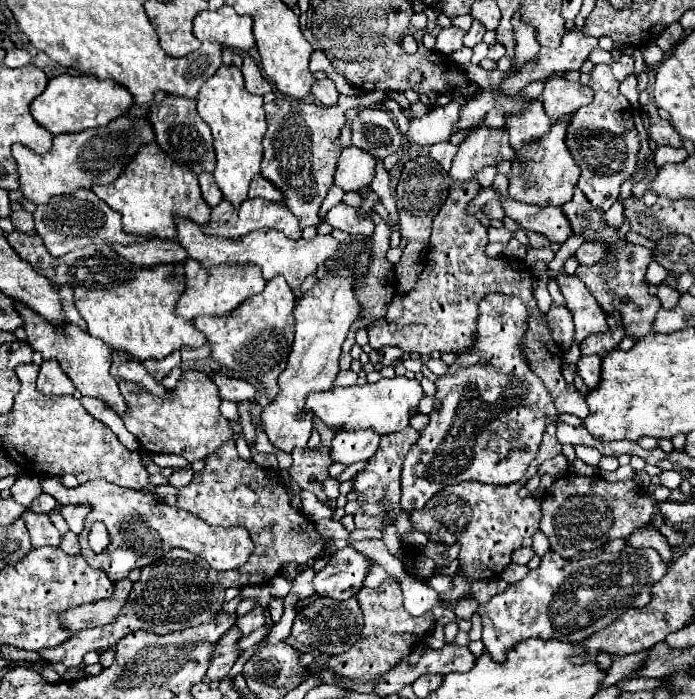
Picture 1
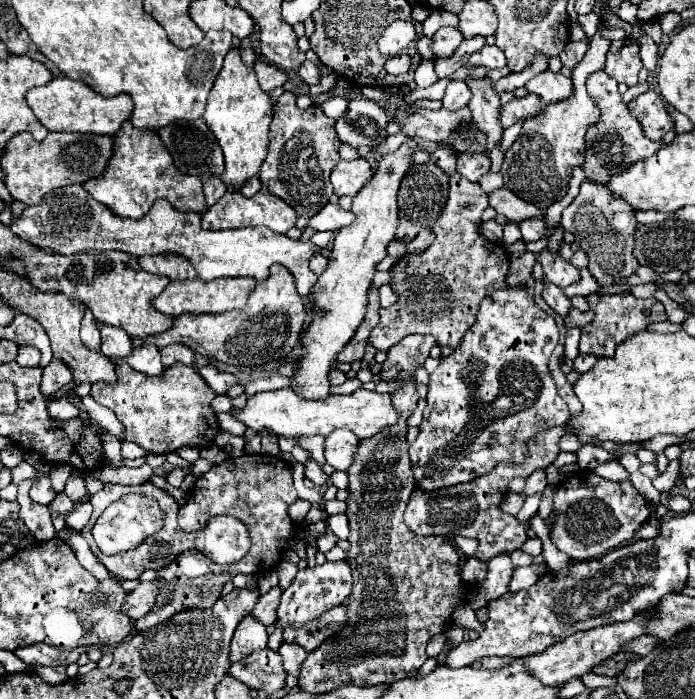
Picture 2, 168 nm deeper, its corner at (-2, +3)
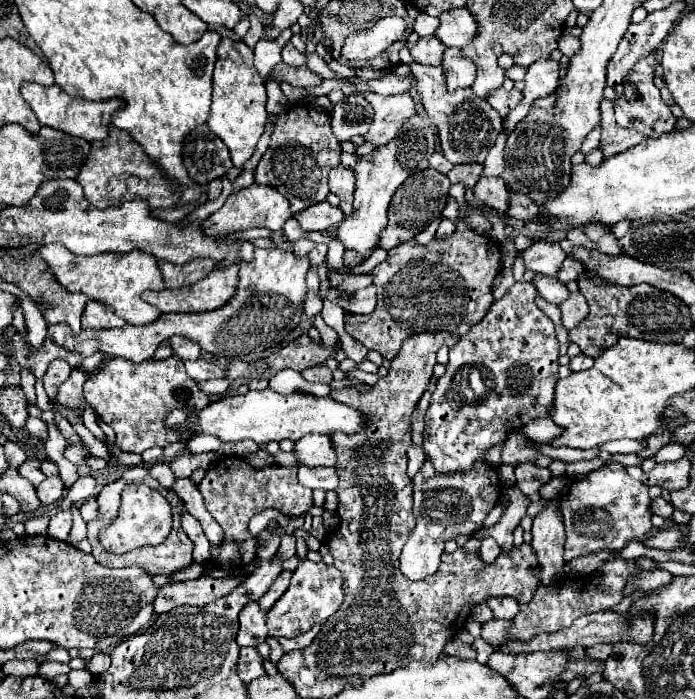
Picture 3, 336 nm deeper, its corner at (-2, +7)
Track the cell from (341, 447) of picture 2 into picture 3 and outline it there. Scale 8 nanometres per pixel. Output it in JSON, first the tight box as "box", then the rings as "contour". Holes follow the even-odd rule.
{"box":[295,434,335,466],"contour":[[[311,434],[295,442],[295,452],[305,466],[335,466],[335,446],[329,434]]]}

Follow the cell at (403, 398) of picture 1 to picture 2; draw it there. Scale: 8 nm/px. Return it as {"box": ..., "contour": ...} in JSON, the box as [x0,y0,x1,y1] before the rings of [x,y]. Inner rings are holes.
{"box":[229,386,397,438],"contour":[[[285,386],[275,392],[259,392],[251,396],[245,404],[245,408],[231,408],[229,410],[245,428],[251,428],[253,432],[269,432],[275,438],[301,438],[301,436],[327,436],[337,428],[347,428],[355,436],[371,438],[381,428],[397,424],[397,410],[391,404],[389,394],[369,392],[369,390],[355,390],[353,394],[339,394],[339,396],[327,396],[323,400],[307,400],[305,396],[299,396],[293,388]]]}

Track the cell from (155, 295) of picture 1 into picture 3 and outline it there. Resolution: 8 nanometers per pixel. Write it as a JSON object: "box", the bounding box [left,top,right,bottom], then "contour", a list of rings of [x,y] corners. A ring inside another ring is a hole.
{"box":[31,244,165,324],"contour":[[[49,244],[33,250],[31,254],[45,260],[49,266],[49,272],[55,276],[55,280],[67,288],[69,292],[81,292],[89,300],[109,304],[119,318],[123,318],[129,324],[151,324],[159,318],[159,310],[151,308],[151,304],[141,300],[141,294],[145,290],[159,290],[165,288],[161,280],[161,272],[157,268],[157,258],[147,252],[129,252],[129,254],[95,254],[95,256],[75,256],[61,244]]]}

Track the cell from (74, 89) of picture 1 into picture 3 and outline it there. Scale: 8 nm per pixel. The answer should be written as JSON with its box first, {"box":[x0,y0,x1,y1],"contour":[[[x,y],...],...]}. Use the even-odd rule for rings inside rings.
{"box":[21,84,125,142],"contour":[[[23,84],[21,94],[27,100],[27,104],[33,108],[33,112],[37,114],[37,118],[39,118],[39,122],[43,126],[63,130],[63,132],[67,132],[71,136],[79,136],[79,138],[85,138],[89,142],[107,138],[113,112],[117,112],[117,110],[121,110],[125,106],[125,102],[121,98],[111,98],[111,100],[103,100],[103,102],[91,102],[91,100],[85,100],[81,96],[69,96],[57,84],[53,84],[53,86]]]}

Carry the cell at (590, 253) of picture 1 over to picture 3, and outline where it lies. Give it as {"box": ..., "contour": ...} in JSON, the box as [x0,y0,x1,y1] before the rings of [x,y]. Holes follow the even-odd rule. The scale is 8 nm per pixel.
{"box":[557,256,585,282],"contour":[[[567,256],[565,258],[565,262],[561,264],[561,270],[557,272],[557,278],[561,280],[561,282],[571,282],[571,280],[577,280],[579,278],[579,274],[583,274],[585,272],[585,264],[583,262],[579,262],[579,260],[575,260],[575,256]]]}

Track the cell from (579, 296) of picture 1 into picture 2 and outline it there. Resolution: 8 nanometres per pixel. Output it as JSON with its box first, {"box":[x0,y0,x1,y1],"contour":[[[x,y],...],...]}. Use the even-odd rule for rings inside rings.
{"box":[535,250,579,288],"contour":[[[541,250],[535,258],[537,262],[541,262],[547,280],[557,284],[559,288],[567,288],[569,284],[579,280],[579,270],[571,262],[563,260],[559,254],[553,254],[551,250]]]}

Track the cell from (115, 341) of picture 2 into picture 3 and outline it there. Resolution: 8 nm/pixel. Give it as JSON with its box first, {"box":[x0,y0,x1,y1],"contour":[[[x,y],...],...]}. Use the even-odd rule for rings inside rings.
{"box":[81,300,125,328],"contour":[[[89,300],[81,318],[81,328],[115,328],[115,326],[123,326],[125,322],[115,316],[115,312],[107,306],[107,304],[99,304]]]}

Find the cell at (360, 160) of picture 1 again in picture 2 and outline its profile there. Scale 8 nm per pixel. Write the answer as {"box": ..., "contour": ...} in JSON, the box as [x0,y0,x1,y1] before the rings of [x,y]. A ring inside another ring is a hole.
{"box":[331,158,371,196],"contour":[[[365,158],[341,160],[331,172],[331,182],[337,196],[355,196],[371,176],[371,164]]]}

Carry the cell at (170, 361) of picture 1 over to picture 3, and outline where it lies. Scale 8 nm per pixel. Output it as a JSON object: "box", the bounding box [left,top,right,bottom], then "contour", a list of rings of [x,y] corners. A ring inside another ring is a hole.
{"box":[167,336,201,362],"contour":[[[171,336],[167,342],[169,342],[173,354],[175,354],[179,360],[185,362],[185,360],[197,360],[197,358],[199,358],[201,348],[199,348],[195,342],[191,342],[191,340],[187,340],[187,338],[181,338],[181,336]]]}

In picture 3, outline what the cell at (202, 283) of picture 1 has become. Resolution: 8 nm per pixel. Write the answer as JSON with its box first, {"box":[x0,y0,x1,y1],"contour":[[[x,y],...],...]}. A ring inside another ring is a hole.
{"box":[143,264,239,314],"contour":[[[231,264],[227,268],[215,268],[199,280],[197,284],[183,286],[177,290],[159,290],[159,292],[143,292],[143,300],[151,306],[159,308],[163,314],[167,312],[207,312],[225,306],[237,290],[237,272],[239,266]]]}

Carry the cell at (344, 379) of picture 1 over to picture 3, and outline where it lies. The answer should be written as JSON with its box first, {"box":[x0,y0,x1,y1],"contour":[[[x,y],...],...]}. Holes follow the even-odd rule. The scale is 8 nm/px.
{"box":[301,364,333,384],"contour":[[[325,364],[315,366],[315,368],[307,368],[307,372],[301,372],[301,376],[307,382],[325,382],[325,384],[329,384],[333,380],[333,372]]]}

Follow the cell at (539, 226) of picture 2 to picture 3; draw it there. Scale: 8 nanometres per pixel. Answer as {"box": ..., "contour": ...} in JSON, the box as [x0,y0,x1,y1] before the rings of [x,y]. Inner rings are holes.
{"box":[507,194,537,222],"contour":[[[511,194],[511,206],[507,210],[507,214],[515,220],[523,220],[529,222],[533,218],[537,218],[537,208],[531,200],[527,200],[527,196],[519,196],[519,194]]]}

